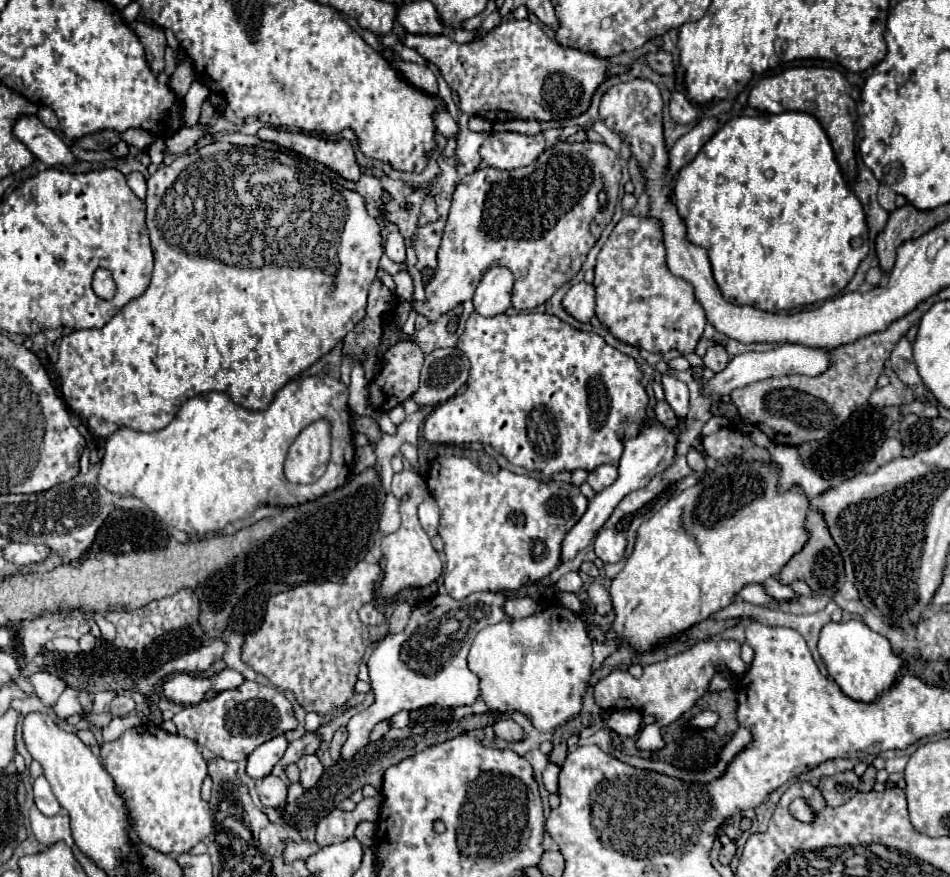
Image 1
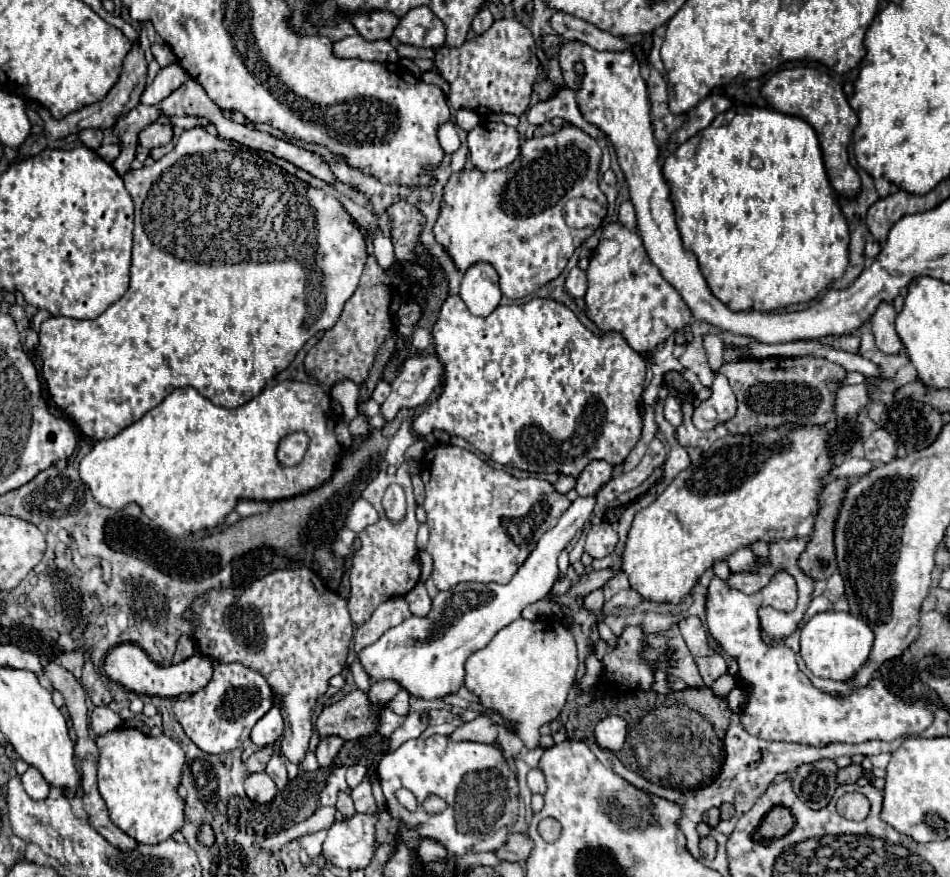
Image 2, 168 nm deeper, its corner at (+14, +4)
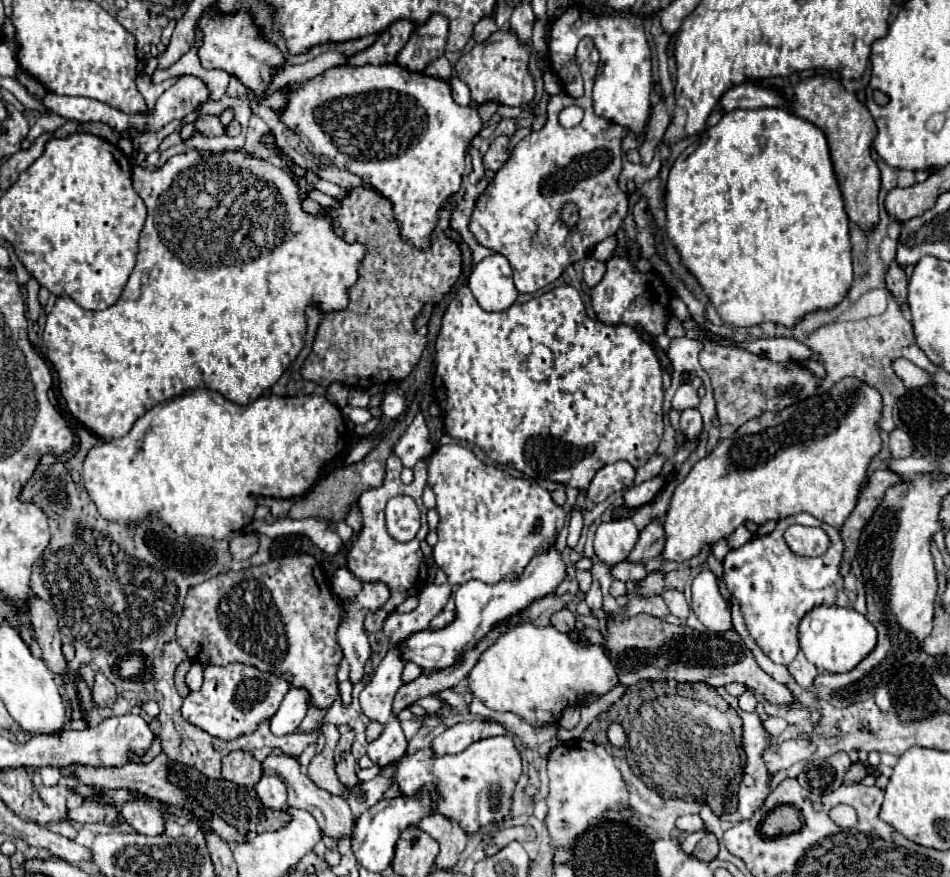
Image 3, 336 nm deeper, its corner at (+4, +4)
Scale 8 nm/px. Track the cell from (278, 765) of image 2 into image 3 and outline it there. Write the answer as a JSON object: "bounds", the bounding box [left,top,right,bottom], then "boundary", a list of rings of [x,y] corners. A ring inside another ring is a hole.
{"bounds":[262,755,354,837],"boundary":[[[270,755],[268,759],[262,761],[264,765],[264,775],[276,775],[280,777],[286,787],[288,787],[288,805],[290,807],[296,807],[296,809],[306,809],[308,813],[312,813],[312,817],[318,821],[320,829],[330,835],[330,837],[340,837],[340,835],[348,835],[352,833],[352,827],[354,827],[354,817],[350,813],[350,807],[348,803],[344,801],[344,797],[336,797],[336,795],[330,795],[328,791],[316,787],[308,775],[302,771],[302,767],[298,765],[298,761],[294,757],[274,757]]]}

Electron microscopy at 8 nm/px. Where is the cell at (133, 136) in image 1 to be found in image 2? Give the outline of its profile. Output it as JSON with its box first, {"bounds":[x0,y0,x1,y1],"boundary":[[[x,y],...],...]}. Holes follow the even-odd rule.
{"bounds":[138,123,172,149],"boundary":[[[152,123],[150,127],[146,127],[138,139],[140,139],[140,145],[142,147],[148,147],[148,149],[154,149],[154,147],[162,147],[162,145],[168,145],[172,141],[172,125],[162,125],[162,123]]]}

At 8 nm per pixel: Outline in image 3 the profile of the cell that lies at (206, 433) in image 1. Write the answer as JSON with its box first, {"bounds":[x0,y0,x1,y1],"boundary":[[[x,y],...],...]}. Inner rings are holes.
{"bounds":[84,389,346,539],"boundary":[[[194,389],[184,395],[174,397],[172,401],[160,403],[152,407],[144,417],[140,417],[134,427],[130,429],[128,435],[120,439],[110,439],[102,441],[100,445],[92,447],[90,453],[84,459],[84,483],[88,489],[90,499],[96,503],[98,511],[102,517],[110,521],[120,521],[120,523],[130,523],[144,519],[146,515],[156,515],[164,523],[168,523],[178,535],[184,537],[214,537],[222,539],[232,531],[238,531],[246,527],[252,521],[254,509],[256,509],[256,497],[274,497],[274,499],[296,499],[304,495],[322,475],[322,469],[326,463],[330,463],[336,455],[340,455],[346,449],[346,421],[336,405],[332,405],[324,395],[294,395],[294,397],[280,397],[280,395],[264,395],[256,399],[250,405],[236,405],[228,399],[224,399],[220,393],[210,391],[210,389]]]}

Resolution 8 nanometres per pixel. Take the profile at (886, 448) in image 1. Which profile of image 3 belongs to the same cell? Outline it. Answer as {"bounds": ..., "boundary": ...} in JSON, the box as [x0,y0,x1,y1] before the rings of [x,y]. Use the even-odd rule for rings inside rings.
{"bounds":[890,429,914,457],"boundary":[[[894,429],[890,433],[890,453],[892,457],[910,457],[912,451],[914,451],[914,445],[912,445],[912,439],[902,431],[902,429]]]}

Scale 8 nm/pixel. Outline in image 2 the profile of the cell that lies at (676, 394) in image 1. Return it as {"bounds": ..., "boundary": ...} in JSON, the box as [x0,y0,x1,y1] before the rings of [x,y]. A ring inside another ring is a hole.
{"bounds":[664,397,682,425],"boundary":[[[666,397],[664,403],[664,417],[672,423],[672,425],[682,425],[682,407],[674,397]]]}

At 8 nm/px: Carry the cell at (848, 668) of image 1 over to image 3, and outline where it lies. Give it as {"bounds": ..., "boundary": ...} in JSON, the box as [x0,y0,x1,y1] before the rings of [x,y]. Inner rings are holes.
{"bounds":[800,607,876,673],"boundary":[[[814,607],[800,623],[800,649],[806,659],[812,661],[820,671],[828,673],[848,673],[862,659],[866,659],[876,647],[874,625],[850,607]]]}

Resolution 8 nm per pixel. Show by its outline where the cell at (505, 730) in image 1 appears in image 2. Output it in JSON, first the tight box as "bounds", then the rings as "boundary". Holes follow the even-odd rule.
{"bounds":[450,717,498,743],"boundary":[[[476,717],[468,723],[462,723],[450,735],[452,741],[478,741],[478,743],[494,743],[498,735],[498,727],[490,717]]]}

